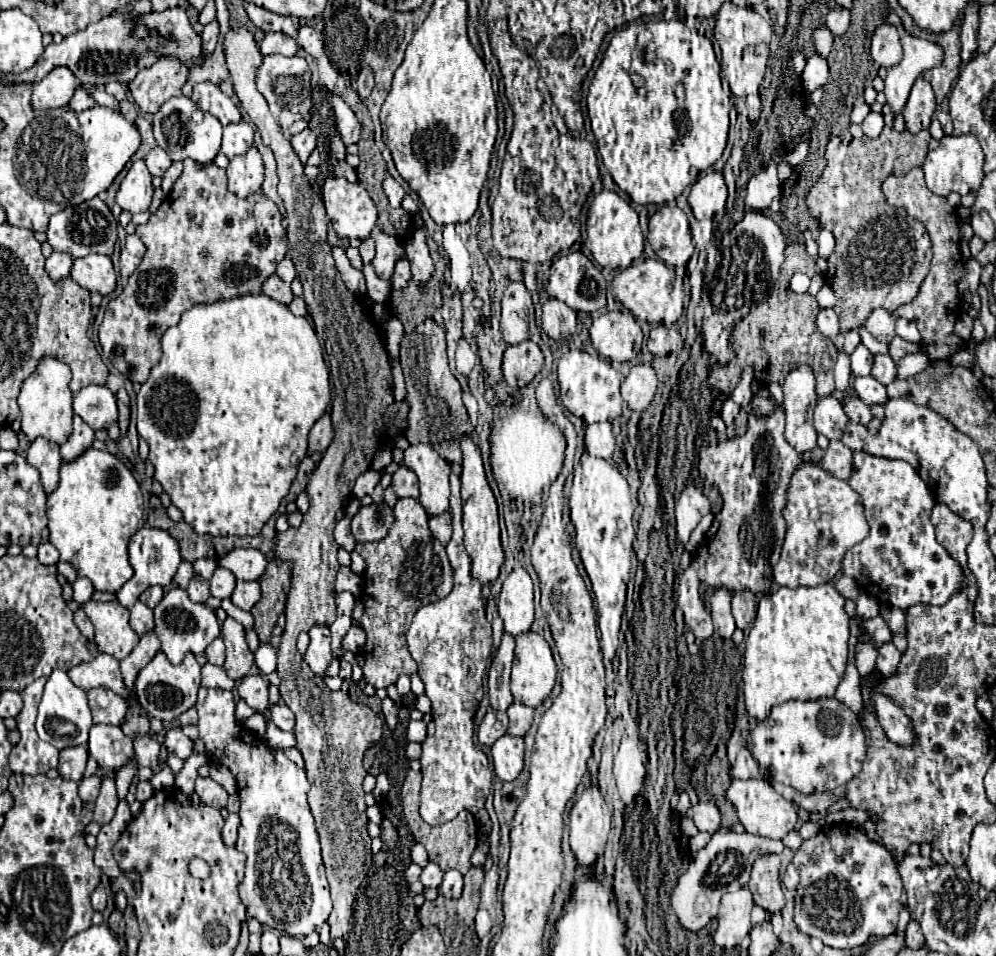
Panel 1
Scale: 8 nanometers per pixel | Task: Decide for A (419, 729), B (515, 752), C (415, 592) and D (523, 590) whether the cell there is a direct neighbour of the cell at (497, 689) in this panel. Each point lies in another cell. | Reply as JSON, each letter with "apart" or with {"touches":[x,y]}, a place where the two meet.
{"A":"apart","B":"apart","C":"apart","D":{"touches":[510,635]}}

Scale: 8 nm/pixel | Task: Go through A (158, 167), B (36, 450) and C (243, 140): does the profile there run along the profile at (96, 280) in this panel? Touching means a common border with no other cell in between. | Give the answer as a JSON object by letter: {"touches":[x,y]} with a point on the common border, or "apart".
{"A":"apart","B":"apart","C":"apart"}

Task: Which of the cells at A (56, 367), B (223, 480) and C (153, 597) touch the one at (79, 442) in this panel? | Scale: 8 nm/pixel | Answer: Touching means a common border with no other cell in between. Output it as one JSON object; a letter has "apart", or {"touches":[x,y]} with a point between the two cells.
{"A":{"touches":[72,430]},"B":"apart","C":"apart"}

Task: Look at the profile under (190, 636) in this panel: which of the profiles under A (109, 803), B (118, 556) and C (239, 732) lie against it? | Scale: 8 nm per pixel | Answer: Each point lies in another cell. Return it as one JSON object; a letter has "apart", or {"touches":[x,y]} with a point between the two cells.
{"A":"apart","B":"apart","C":"apart"}

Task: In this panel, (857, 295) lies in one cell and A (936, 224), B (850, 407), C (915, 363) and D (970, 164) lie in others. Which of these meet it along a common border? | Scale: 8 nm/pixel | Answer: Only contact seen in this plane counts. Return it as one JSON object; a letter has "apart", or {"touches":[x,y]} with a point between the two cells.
{"A":{"touches":[913,219]},"B":"apart","C":"apart","D":{"touches":[924,159]}}

